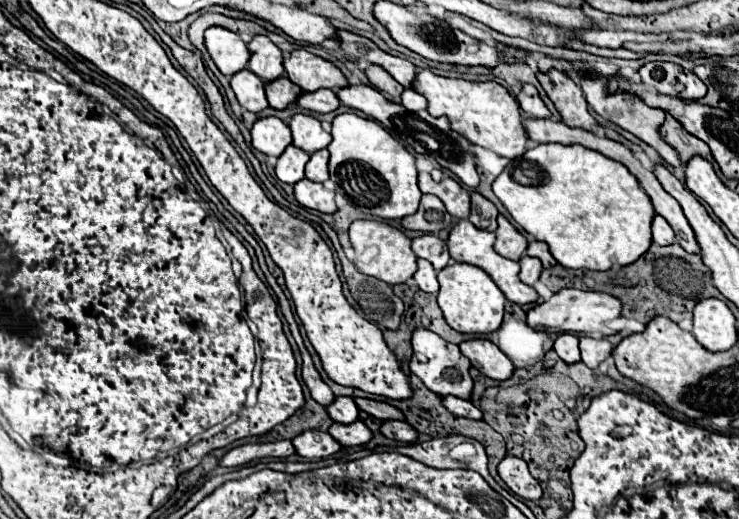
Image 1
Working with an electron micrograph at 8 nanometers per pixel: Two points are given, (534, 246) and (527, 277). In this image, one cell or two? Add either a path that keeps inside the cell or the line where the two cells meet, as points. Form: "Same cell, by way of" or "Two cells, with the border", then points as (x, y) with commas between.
Two cells, with the border (525, 254), (540, 259), (543, 268)

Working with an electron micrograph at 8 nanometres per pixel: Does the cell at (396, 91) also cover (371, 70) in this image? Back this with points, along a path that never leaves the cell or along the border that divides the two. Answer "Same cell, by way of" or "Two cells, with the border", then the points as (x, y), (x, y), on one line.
Same cell, by way of (385, 80)

